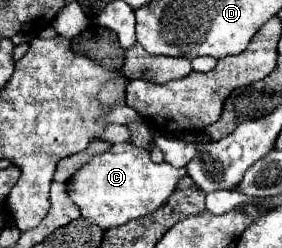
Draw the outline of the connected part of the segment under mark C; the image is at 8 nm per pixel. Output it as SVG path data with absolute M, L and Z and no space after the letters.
M115 143L109 151L95 155L67 183L69 197L81 209L81 217L97 223L103 231L119 227L129 219L143 217L161 207L173 193L177 181L187 169L175 169L169 163L153 163L149 151L131 143Z

